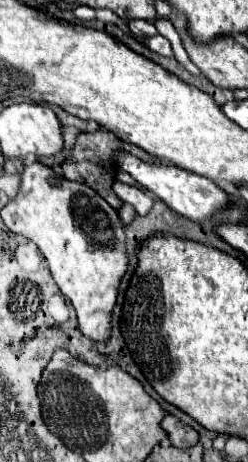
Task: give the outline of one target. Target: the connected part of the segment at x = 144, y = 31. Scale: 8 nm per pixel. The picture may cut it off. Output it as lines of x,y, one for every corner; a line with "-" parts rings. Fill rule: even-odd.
141,19
131,21
131,23
129,23
129,29
131,29
135,35
139,35
139,37
153,37
153,35
157,35
155,25
149,23
149,21
141,21

